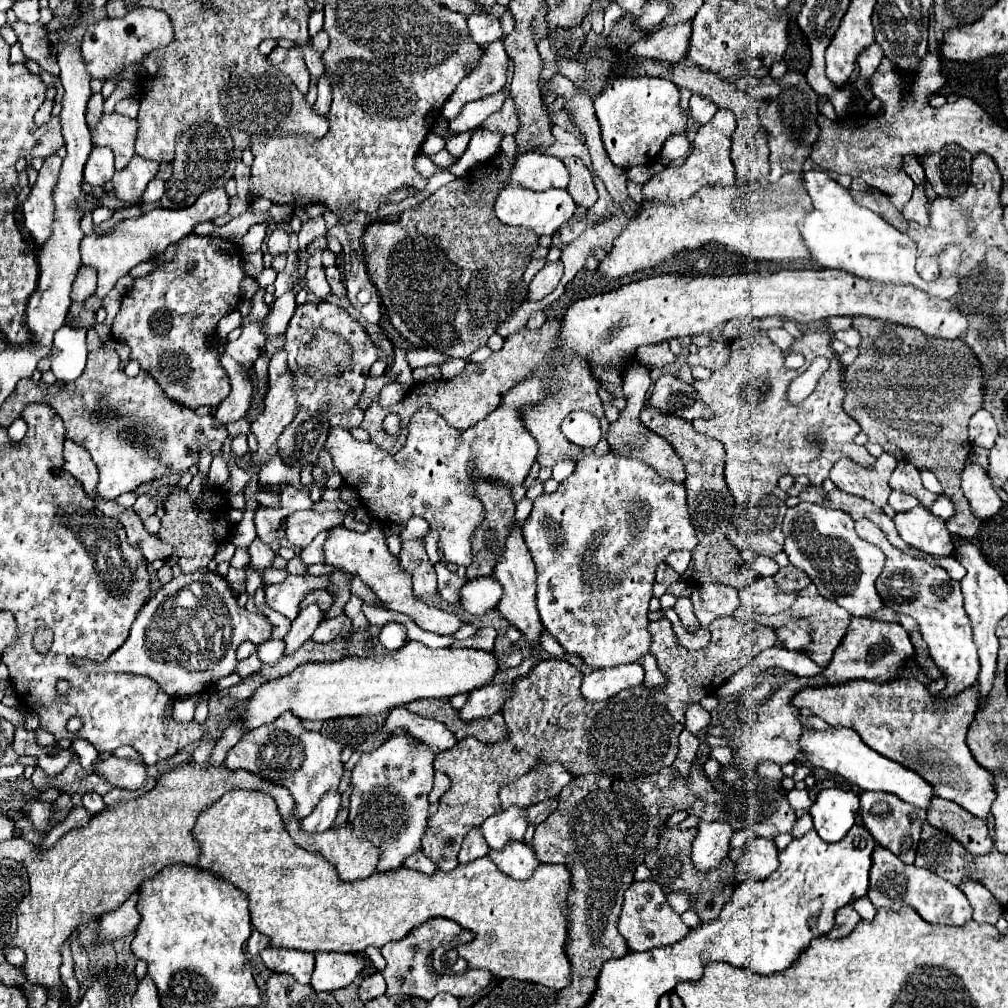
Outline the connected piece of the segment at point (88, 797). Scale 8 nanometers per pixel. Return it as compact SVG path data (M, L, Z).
M88 792L88 794L84 794L84 796L82 796L82 804L84 804L84 808L86 808L92 816L98 814L98 812L102 812L102 810L106 808L106 804L102 802L102 796L96 794L96 792Z

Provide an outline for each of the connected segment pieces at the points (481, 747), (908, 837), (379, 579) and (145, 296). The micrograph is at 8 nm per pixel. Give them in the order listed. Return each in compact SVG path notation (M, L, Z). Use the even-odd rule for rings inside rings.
M734 616L732 618L718 618L718 620L714 620L712 624L710 624L710 642L708 642L708 646L706 648L700 648L700 650L686 650L684 646L680 646L678 642L676 642L676 634L674 634L674 630L672 630L672 624L670 624L670 620L668 618L660 618L660 620L656 620L656 622L650 622L650 626L648 626L648 632L650 632L650 636L652 636L652 646L650 646L650 652L658 658L658 668L662 670L662 674L668 678L662 686L656 686L656 688L646 688L644 684L642 686L638 686L638 688L628 688L628 690L624 690L624 692L620 692L618 696L612 696L612 698L608 698L608 700L604 700L604 702L588 702L582 694L580 694L580 680L582 680L582 672L576 668L576 666L572 666L572 664L568 664L566 660L544 660L544 662L538 662L524 678L516 678L514 680L514 686L516 686L516 692L514 692L514 696L504 704L504 708L502 708L502 716L504 716L504 720L506 720L506 726L508 726L508 730L510 730L510 738L508 738L508 742L500 742L500 744L484 744L484 742L478 742L476 738L464 738L464 740L460 740L452 750L448 750L448 752L440 752L440 754L436 754L436 760L434 760L434 768L436 770L440 770L440 772L444 772L448 778L450 778L450 788L444 792L444 796L440 798L440 808L438 808L438 812L430 818L430 822L428 822L428 830L426 830L426 834L424 834L424 838L422 838L422 852L432 860L432 862L436 862L436 866L442 870L442 872L452 872L456 866L458 866L458 860L456 860L456 856L458 856L458 850L460 850L460 846L462 846L462 840L464 840L464 836L472 830L472 828L476 828L476 826L480 826L488 816L494 816L496 812L500 812L502 808L500 808L500 804L496 804L496 800L498 800L498 792L500 792L500 788L504 786L504 784L510 784L512 780L516 780L520 774L526 774L526 772L530 772L536 764L540 764L540 762L560 762L572 776L584 776L584 774L602 774L602 776L612 776L612 778L620 778L620 780L624 780L624 782L630 782L630 780L634 780L634 778L642 778L642 776L648 776L648 774L654 774L654 772L658 772L660 768L666 768L666 766L672 766L672 762L674 762L674 758L676 758L676 754L678 754L678 736L680 736L680 732L684 730L684 706L688 704L688 700L690 702L698 702L698 700L702 700L704 696L714 696L716 692L718 692L718 688L734 674L734 672L738 672L738 670L742 670L746 664L750 664L750 660L754 658L754 656L758 656L762 650L766 650L766 648L772 648L774 644L776 644L776 632L772 630L772 628L766 628L766 626L760 626L760 624L756 624L756 622L738 622Z
M860 792L860 816L862 824L870 830L870 834L876 838L880 846L888 846L888 850L900 856L902 862L914 864L916 846L920 840L920 828L924 824L922 810L888 792Z
M372 522L366 532L352 532L352 530L346 530L344 526L332 528L324 542L324 564L334 566L336 570L344 570L352 576L360 576L360 580L380 598L380 602L388 610L414 618L422 630L436 632L436 634L454 634L462 624L456 614L444 612L440 608L430 608L418 602L418 598L412 594L412 582L408 574L404 572L404 568L400 568L400 564L388 552L386 536L382 532L382 526L376 522Z
M198 234L186 236L184 240L180 240L180 242L176 244L176 256L174 256L174 260L170 260L170 262L160 262L160 256L156 256L154 260L158 262L158 266L156 266L150 274L146 274L144 278L136 278L136 280L134 280L134 286L124 294L120 312L116 314L114 324L112 324L112 338L120 340L120 342L126 342L126 344L130 346L130 360L138 360L138 362L140 362L140 368L142 368L144 372L152 374L152 378L162 386L162 390L164 390L172 400L176 400L178 404L182 404L182 406L186 406L186 408L190 408L190 410L196 410L198 406L210 406L210 408L214 408L214 406L218 406L218 404L230 394L228 374L226 374L226 370L220 366L218 352L208 346L208 336L216 332L218 320L220 320L222 316L226 316L228 312L232 312L232 310L236 308L236 304L240 302L240 288L238 288L238 284L240 284L240 280L244 278L240 252L242 252L240 246L238 246L236 242L232 242L232 240L226 240L226 238L218 238L218 236L198 236Z

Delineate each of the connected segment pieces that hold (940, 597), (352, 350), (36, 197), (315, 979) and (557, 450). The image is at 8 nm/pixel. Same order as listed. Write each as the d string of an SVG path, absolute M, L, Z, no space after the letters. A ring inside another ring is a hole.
M866 518L858 520L856 532L862 540L872 542L886 554L886 566L884 566L880 578L876 580L878 594L884 600L884 606L894 608L900 614L908 614L920 624L922 638L928 644L928 654L934 660L934 664L940 666L942 676L946 678L946 686L940 692L940 698L946 700L946 698L952 698L952 696L964 692L966 688L970 688L972 682L976 682L976 678L978 678L980 662L976 656L976 644L972 642L970 620L962 606L960 584L956 580L952 580L944 568L932 566L920 558L906 556L902 550L894 548L886 540L884 532L870 520L866 520ZM896 600L910 600L910 602L896 602Z
M326 300L296 306L284 338L288 370L296 380L298 404L306 412L322 412L326 418L356 408L370 366L378 360L378 348L366 328L344 308Z
M52 154L44 160L44 166L38 172L38 180L32 186L26 202L22 204L24 224L34 236L38 246L42 246L52 232L52 214L54 214L52 190L60 172L60 164L62 158L58 154Z
M322 952L316 954L316 966L312 974L312 988L318 992L332 992L350 986L352 980L364 970L368 956L364 952Z
M572 354L570 356L570 364L566 366L560 366L554 370L554 378L558 382L558 392L554 396L548 396L544 402L536 404L536 406L526 406L524 412L522 412L522 422L526 426L526 430L536 438L538 442L538 458L536 462L540 466L554 466L556 462L560 460L566 460L566 458L572 458L572 460L580 460L584 458L586 454L598 454L598 456L604 456L610 452L610 446L606 442L606 432L608 432L608 420L604 418L604 410L602 410L602 402L598 398L598 388L600 388L600 382L596 382L596 378L592 378L592 372L588 366L584 366L582 358L578 354ZM572 410L588 410L592 412L598 420L600 420L600 430L602 430L602 438L600 442L594 446L594 448L580 448L572 442L568 442L564 438L564 434L560 432L560 422L572 412Z

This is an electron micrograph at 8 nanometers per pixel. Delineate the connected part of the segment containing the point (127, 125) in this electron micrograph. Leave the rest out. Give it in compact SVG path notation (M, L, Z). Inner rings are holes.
M104 114L102 122L92 130L94 146L108 146L114 150L116 170L122 170L134 156L134 142L138 136L138 122L122 114Z

